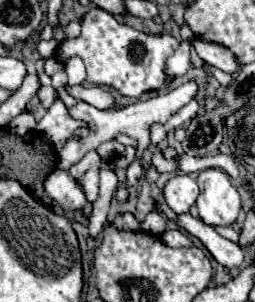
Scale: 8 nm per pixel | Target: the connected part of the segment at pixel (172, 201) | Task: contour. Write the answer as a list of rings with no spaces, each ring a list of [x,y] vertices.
[[[175,175],[167,181],[165,189],[163,189],[165,201],[167,205],[175,211],[175,213],[187,213],[199,195],[199,185],[195,181],[195,177],[191,175]]]

